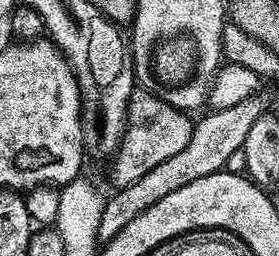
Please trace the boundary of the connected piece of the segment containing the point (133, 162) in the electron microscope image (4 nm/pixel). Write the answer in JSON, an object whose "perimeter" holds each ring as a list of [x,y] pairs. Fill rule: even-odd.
{"perimeter":[[[136,90],[127,102],[127,113],[125,116],[125,128],[127,132],[123,140],[118,140],[117,150],[113,156],[115,164],[111,167],[111,179],[116,188],[133,185],[149,169],[161,165],[173,153],[181,153],[185,145],[189,145],[191,128],[193,126],[192,116],[185,111],[178,111],[173,105],[158,99],[151,91]]]}

